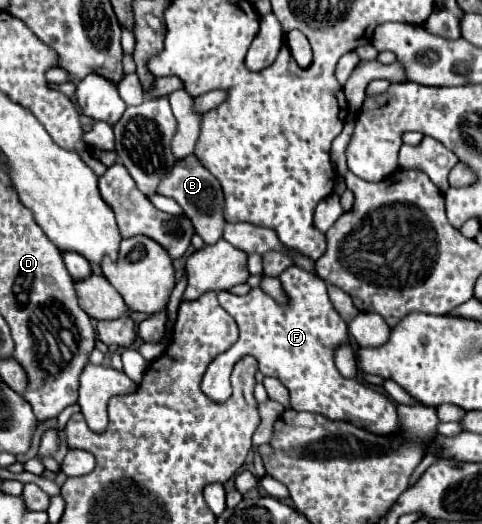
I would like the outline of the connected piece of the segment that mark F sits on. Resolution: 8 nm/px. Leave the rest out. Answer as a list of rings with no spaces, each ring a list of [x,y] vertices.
[[[294,265],[280,275],[280,281],[290,297],[288,305],[278,305],[260,287],[252,289],[248,295],[234,295],[230,291],[218,293],[220,305],[238,323],[240,337],[226,353],[220,353],[208,365],[200,385],[202,393],[206,393],[206,397],[210,397],[212,401],[228,401],[232,393],[230,371],[234,363],[242,355],[252,355],[256,357],[260,373],[264,377],[276,377],[286,385],[286,389],[290,391],[292,409],[320,413],[328,419],[348,421],[380,435],[396,433],[400,427],[396,403],[388,395],[374,391],[360,381],[342,377],[336,369],[334,353],[342,345],[348,345],[350,337],[344,319],[338,315],[328,297],[326,283],[320,277]]]

